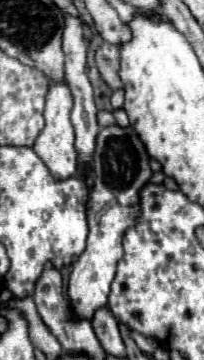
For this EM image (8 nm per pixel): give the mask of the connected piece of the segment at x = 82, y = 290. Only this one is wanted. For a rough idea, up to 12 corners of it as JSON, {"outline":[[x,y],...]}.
{"outline":[[133,127],[101,129],[87,249],[71,311],[107,305],[123,233],[139,219],[149,155]]}

